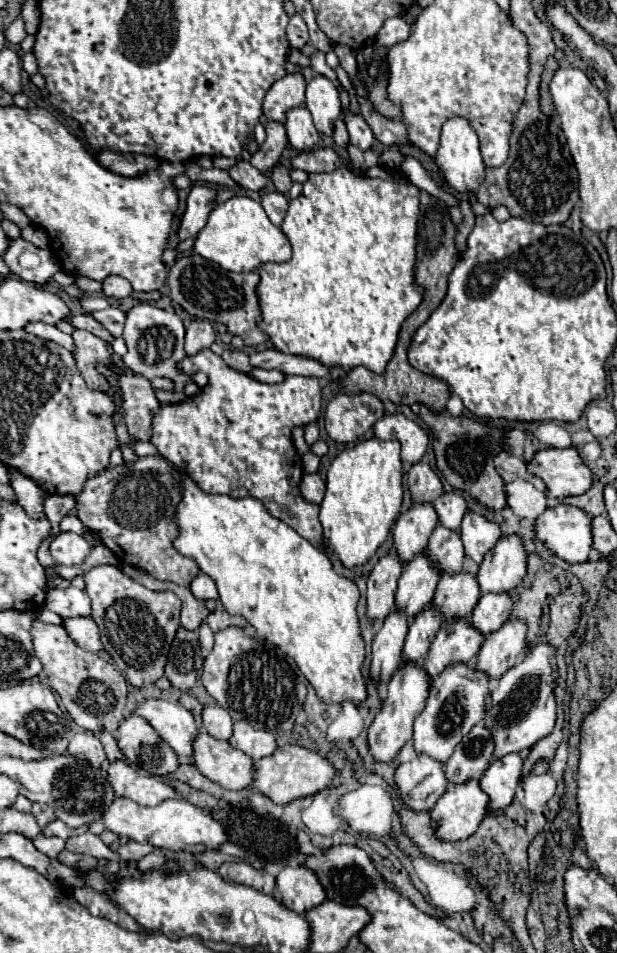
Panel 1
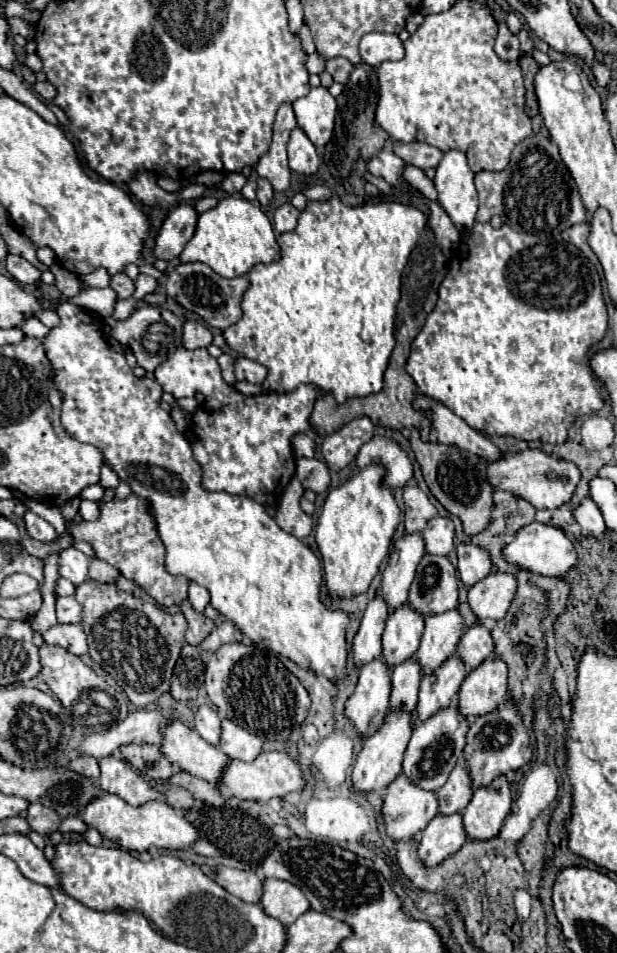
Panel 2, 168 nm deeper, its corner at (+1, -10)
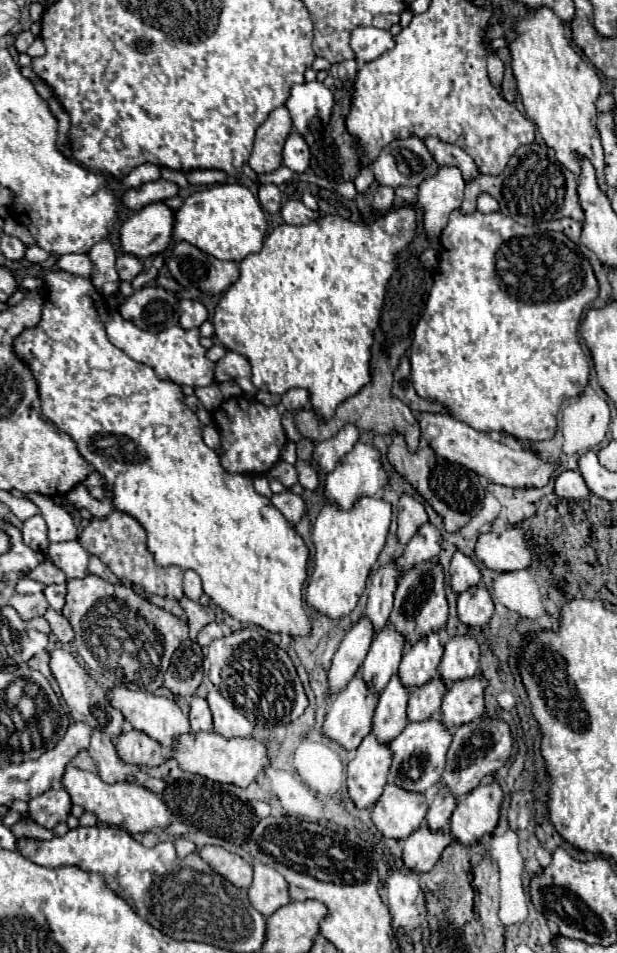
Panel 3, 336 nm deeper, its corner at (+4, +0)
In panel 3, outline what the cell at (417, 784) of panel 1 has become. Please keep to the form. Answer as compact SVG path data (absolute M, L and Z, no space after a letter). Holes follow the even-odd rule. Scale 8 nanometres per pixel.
M387 784L373 808L373 824L387 838L403 840L421 828L429 802L421 792L409 792Z

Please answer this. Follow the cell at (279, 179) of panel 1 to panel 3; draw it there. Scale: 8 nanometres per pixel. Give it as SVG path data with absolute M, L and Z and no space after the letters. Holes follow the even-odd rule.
M285 106L275 108L267 120L259 126L255 134L255 148L249 158L249 166L257 174L275 172L283 164L283 144L289 132L293 130L293 122L289 110Z

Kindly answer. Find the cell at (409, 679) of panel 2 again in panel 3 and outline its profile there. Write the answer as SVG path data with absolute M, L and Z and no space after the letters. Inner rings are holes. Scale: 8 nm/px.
M393 676L379 694L379 704L373 716L373 732L381 742L391 742L407 726L409 690L399 676Z

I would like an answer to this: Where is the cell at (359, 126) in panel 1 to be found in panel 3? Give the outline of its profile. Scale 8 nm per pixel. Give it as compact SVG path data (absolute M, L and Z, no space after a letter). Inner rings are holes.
M399 138L381 150L381 154L369 164L375 180L383 186L419 186L433 170L437 162L419 138Z

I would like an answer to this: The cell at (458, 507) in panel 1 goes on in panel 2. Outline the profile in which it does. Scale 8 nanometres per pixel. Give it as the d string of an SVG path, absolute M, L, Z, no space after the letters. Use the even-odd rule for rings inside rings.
M432 518L422 532L422 538L426 542L426 554L434 556L446 556L452 550L452 540L454 540L454 524L450 518Z

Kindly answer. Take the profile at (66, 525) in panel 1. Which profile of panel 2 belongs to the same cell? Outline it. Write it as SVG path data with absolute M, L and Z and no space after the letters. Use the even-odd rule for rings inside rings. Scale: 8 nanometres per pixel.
M28 510L24 516L24 522L26 522L26 532L30 538L40 540L40 542L52 542L56 538L56 530L52 528L52 524L46 522L44 518L36 516L34 512Z

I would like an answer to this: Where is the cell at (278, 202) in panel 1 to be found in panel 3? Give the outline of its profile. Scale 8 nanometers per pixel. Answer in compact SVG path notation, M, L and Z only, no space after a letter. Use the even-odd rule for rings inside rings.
M287 200L283 206L281 206L281 218L287 222L287 224L305 224L305 222L311 222L317 218L317 212L309 210L303 202L299 200Z

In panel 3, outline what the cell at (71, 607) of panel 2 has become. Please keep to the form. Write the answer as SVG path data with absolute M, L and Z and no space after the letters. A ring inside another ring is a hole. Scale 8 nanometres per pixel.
M51 584L45 588L45 598L49 602L49 606L57 612L63 610L65 606L65 596L67 596L67 590L65 590L65 584Z

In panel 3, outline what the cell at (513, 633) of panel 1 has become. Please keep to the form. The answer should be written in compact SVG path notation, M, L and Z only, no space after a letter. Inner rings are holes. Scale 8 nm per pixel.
M477 672L473 678L453 682L443 698L441 722L453 728L477 720L485 710L485 688L487 678L481 672Z

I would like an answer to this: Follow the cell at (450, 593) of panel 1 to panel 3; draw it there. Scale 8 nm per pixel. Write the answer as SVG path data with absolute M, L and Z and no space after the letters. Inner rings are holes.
M431 632L415 644L407 646L399 666L399 678L403 686L417 688L429 682L429 678L435 678L441 664L441 654L443 644L439 632Z

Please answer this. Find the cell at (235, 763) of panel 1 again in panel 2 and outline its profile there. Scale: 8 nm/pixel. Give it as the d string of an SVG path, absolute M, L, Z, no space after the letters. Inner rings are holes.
M172 718L168 726L164 726L162 736L164 740L160 744L160 752L174 766L210 784L218 784L224 766L230 762L224 752L202 740L202 736L194 728L188 728L176 718Z

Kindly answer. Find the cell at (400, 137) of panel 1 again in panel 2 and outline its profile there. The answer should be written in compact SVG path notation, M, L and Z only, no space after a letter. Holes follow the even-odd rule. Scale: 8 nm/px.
M394 142L392 144L392 150L404 158L404 162L416 166L416 168L436 168L438 162L442 160L442 150L436 148L436 146L430 146L430 144L424 144L424 142L410 142L410 144L400 144L400 142Z

